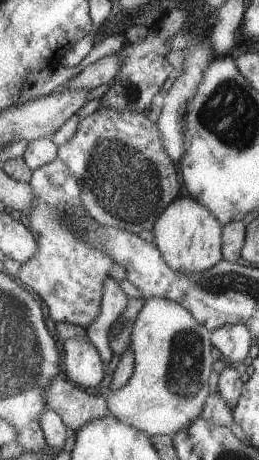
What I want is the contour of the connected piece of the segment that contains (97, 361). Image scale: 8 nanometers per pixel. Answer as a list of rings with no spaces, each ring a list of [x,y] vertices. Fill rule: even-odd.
[[[88,336],[68,338],[63,347],[67,378],[89,392],[98,389],[106,374],[105,364]]]

